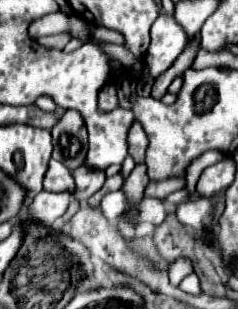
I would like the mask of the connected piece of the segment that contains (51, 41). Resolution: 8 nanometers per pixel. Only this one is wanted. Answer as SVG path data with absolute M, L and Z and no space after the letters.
M61 32L61 34L53 34L53 36L43 36L37 42L45 48L53 48L53 50L63 50L65 44L71 40L69 32Z

